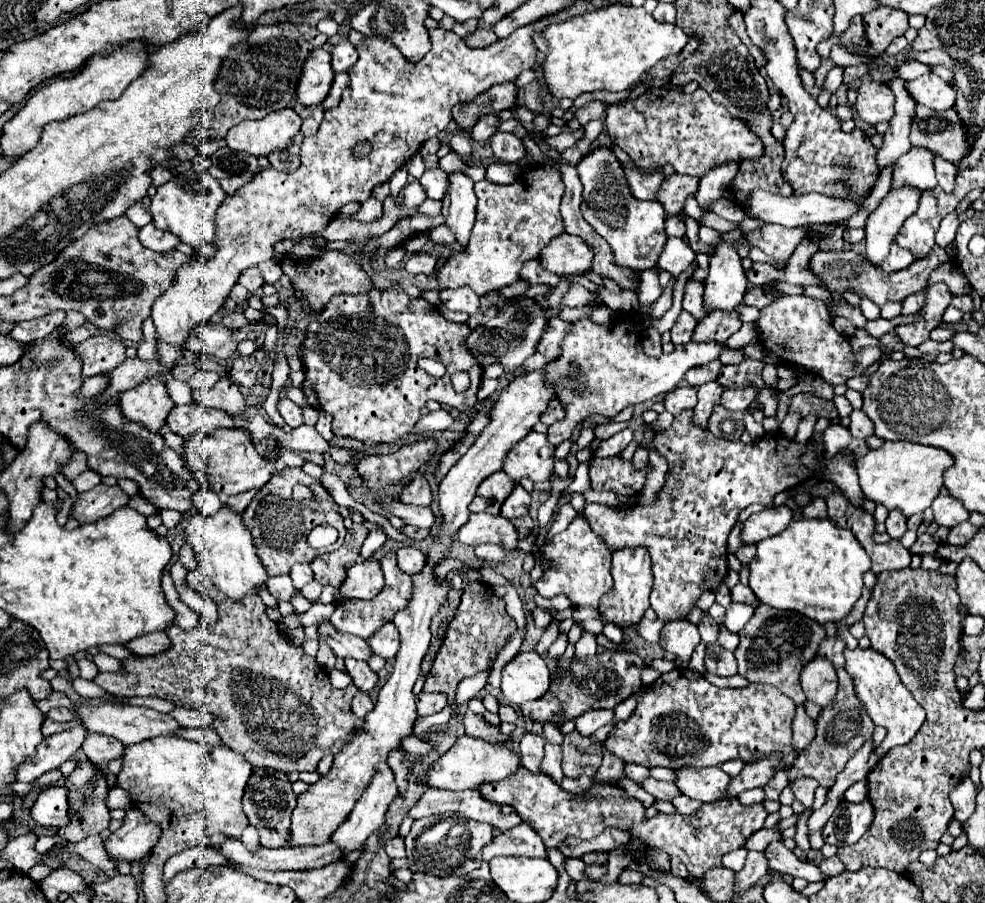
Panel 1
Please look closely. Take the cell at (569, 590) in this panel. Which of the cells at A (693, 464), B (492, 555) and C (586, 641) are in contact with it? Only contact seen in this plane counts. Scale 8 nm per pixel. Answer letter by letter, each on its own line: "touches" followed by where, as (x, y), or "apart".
A: touches (596, 535)
B: apart
C: apart

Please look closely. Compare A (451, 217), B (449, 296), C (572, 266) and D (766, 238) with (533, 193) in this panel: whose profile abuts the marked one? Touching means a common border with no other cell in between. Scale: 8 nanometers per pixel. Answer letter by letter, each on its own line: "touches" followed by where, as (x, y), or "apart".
A: touches (475, 216)
B: touches (460, 287)
C: touches (549, 241)
D: apart

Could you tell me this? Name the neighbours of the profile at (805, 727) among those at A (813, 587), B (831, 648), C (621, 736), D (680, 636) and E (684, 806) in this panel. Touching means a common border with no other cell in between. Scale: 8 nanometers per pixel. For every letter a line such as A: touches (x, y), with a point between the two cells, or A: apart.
A: apart
B: apart
C: touches (792, 730)
D: apart
E: apart

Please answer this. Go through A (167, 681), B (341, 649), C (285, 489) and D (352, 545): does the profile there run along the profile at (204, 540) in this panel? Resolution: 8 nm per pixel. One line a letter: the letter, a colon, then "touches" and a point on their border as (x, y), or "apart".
A: touches (219, 589)
B: apart
C: touches (254, 545)
D: apart

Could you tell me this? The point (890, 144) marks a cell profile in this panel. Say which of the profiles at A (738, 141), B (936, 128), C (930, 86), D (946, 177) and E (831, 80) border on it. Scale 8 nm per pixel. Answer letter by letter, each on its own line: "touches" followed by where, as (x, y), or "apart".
A: apart
B: touches (909, 127)
C: touches (909, 94)
D: apart
E: apart

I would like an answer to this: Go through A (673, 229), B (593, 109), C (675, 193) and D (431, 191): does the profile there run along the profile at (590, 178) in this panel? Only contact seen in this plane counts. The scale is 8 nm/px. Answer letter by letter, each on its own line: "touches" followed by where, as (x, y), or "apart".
A: touches (664, 227)
B: apart
C: touches (662, 206)
D: apart

